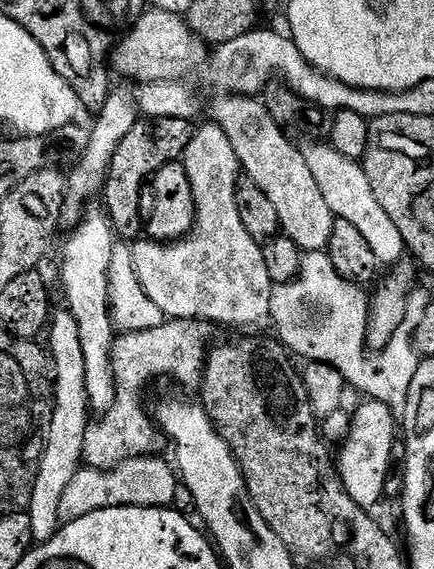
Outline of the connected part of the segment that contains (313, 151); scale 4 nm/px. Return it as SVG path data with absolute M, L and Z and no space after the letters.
M310 142L305 145L308 170L312 170L312 178L316 178L316 186L320 186L320 194L324 194L324 202L328 202L328 210L337 219L348 222L360 230L360 235L368 241L372 254L376 254L379 265L393 266L403 259L407 251L400 230L396 230L396 222L384 214L384 206L376 202L376 194L372 194L372 186L368 186L366 171L356 160L344 158L337 150L326 142Z

